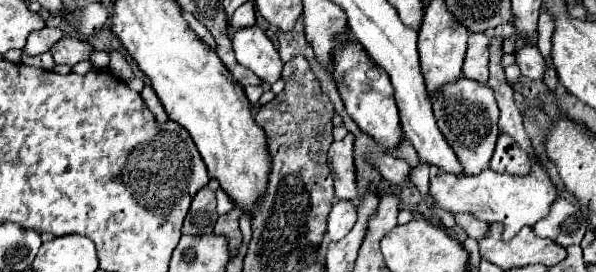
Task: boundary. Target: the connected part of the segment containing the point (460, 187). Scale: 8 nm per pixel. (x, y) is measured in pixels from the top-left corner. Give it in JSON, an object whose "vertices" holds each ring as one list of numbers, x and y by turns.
{"vertices":[[534,163,532,173,526,177,514,175,500,175,490,169,484,169,480,175,474,177,456,177,456,175,436,175,430,179,430,197,438,209,444,209,452,215,456,213,470,213,488,223,502,223,504,225,504,239,512,239,524,225,532,227,536,221,544,219,550,211,550,205,556,199,556,187,552,185,548,173]]}

